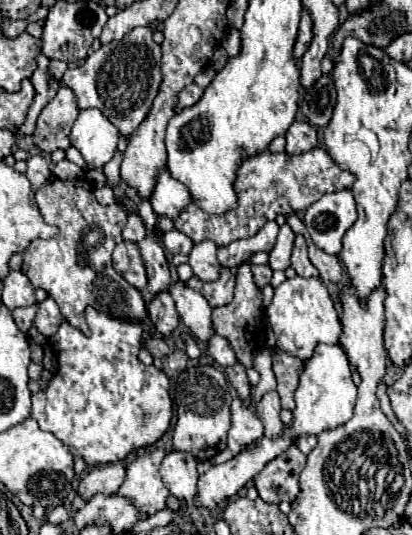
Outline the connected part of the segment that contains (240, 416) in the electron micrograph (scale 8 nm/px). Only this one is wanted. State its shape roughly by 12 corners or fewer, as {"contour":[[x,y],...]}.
{"contour":[[233,399],[227,447],[209,460],[232,459],[263,437],[263,423]]}

